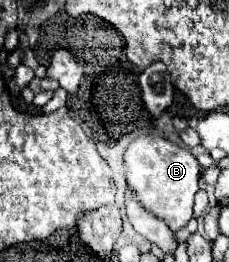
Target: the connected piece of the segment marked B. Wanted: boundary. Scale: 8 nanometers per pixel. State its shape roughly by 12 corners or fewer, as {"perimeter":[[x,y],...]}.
{"perimeter":[[139,135],[127,187],[171,231],[193,215],[201,167],[189,149]]}

